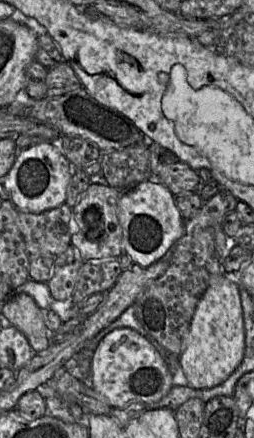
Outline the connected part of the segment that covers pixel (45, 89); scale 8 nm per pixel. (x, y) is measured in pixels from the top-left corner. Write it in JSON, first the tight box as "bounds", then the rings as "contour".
{"bounds":[24,61,83,99],"contour":[[[63,61],[48,68],[45,83],[27,84],[24,94],[30,99],[54,98],[83,89],[83,84],[71,66]]]}

